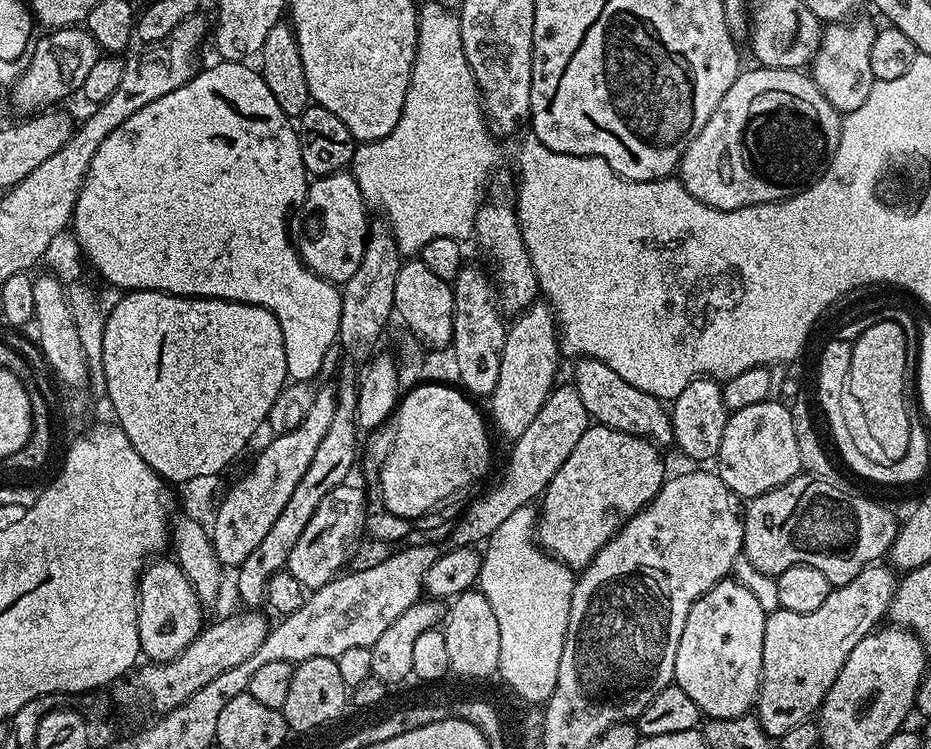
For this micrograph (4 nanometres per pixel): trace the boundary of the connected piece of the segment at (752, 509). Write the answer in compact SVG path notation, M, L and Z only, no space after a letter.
M807 474L790 478L790 482L766 494L751 497L743 509L742 519L743 559L762 570L762 574L777 577L790 570L790 566L814 566L814 570L826 574L834 586L848 584L863 568L877 563L892 547L898 527L898 519L886 505L856 492L847 492L840 484L822 482L822 478Z

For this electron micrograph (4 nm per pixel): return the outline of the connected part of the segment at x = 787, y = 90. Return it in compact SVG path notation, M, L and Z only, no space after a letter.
M762 68L741 71L734 86L726 90L722 102L710 114L710 122L702 126L702 134L690 142L680 157L678 179L682 187L698 202L723 212L749 208L755 204L773 204L789 200L805 192L827 170L840 141L841 113L837 112L811 75L795 68Z

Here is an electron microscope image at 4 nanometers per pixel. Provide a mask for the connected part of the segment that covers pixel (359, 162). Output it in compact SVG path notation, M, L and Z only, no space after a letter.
M421 3L416 25L416 57L400 120L386 138L361 143L350 165L365 205L376 214L384 211L383 219L404 254L419 254L422 246L433 238L454 238L464 242L467 236L469 239L473 235L482 203L480 187L484 184L484 175L492 168L491 148L494 143L486 127L480 107L480 92L464 57L462 34L459 23L454 22L453 13L451 16L440 4Z

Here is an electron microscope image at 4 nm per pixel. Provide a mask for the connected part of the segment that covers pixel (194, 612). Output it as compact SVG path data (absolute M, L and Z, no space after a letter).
M162 556L145 565L139 581L138 636L141 655L151 663L172 661L204 628L204 605L179 564Z

